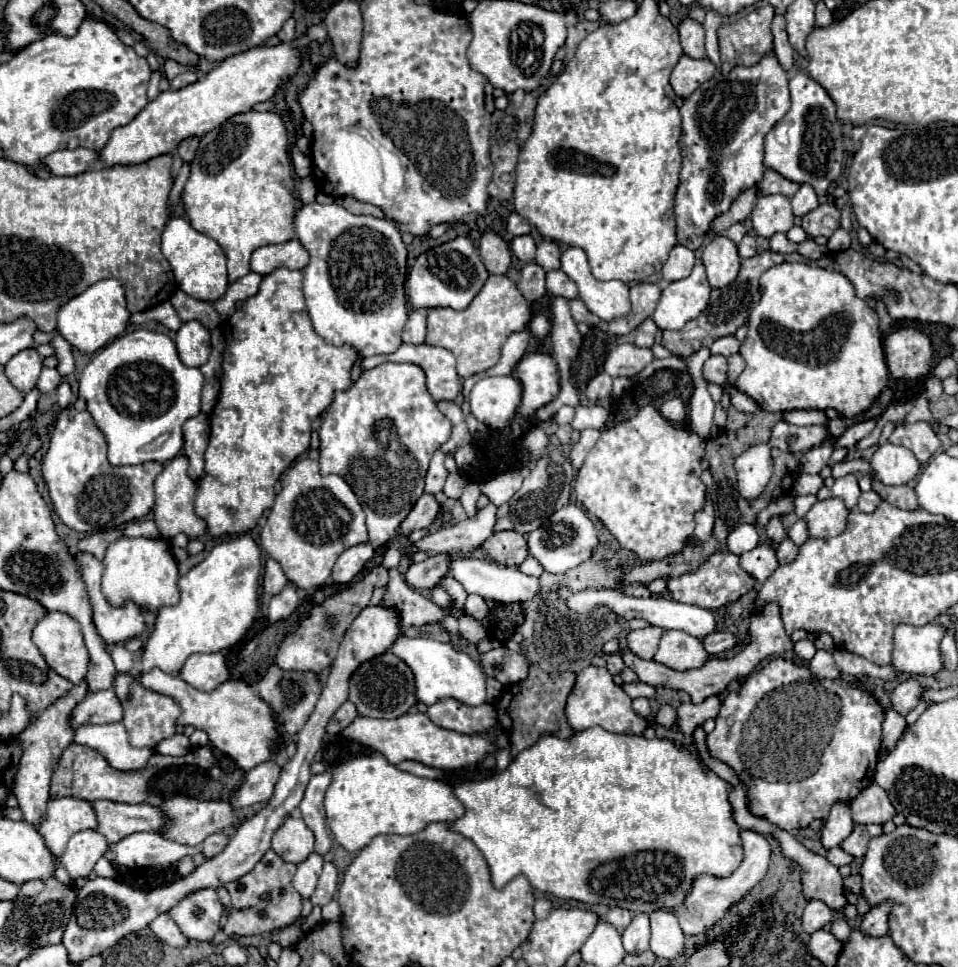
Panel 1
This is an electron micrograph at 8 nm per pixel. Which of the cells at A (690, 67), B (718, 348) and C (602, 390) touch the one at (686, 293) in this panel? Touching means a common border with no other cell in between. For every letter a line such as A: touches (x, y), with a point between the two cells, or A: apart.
A: apart
B: apart
C: apart

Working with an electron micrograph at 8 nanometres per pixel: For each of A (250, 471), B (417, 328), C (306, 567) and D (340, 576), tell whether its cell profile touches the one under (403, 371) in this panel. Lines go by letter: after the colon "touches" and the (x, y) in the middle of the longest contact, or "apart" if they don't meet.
A: touches (333, 397)
B: apart
C: touches (352, 490)
D: touches (372, 545)

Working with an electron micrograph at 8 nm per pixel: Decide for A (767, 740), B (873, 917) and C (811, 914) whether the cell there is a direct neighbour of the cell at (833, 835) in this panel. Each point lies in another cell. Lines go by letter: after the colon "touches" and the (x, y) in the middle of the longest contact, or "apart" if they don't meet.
A: touches (832, 805)
B: apart
C: apart

